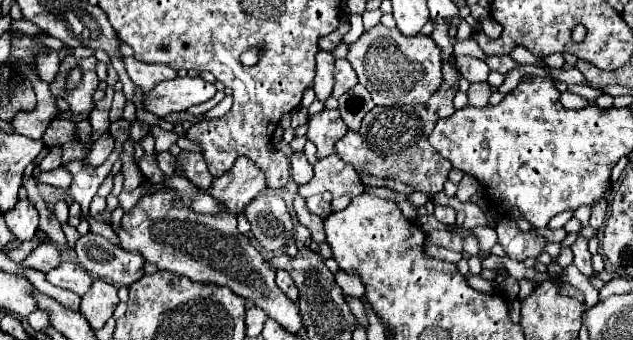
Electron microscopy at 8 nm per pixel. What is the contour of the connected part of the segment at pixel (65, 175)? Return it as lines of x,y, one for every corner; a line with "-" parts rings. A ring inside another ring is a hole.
54,168
54,170
48,172
48,176
46,174
40,174
36,180
38,182
46,182
46,184
50,184
56,188
68,189
72,176
64,168

